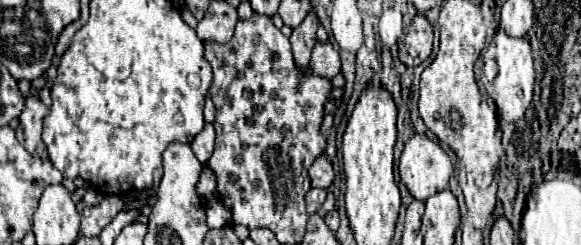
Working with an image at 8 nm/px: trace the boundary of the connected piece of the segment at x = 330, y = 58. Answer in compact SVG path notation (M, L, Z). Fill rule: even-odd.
M316 42L314 50L312 50L310 68L314 68L314 72L318 72L320 76L334 78L340 72L338 50L334 50L334 46L330 42Z

